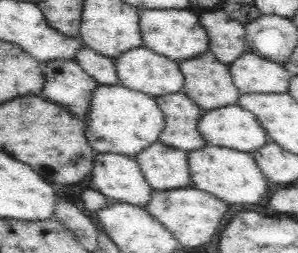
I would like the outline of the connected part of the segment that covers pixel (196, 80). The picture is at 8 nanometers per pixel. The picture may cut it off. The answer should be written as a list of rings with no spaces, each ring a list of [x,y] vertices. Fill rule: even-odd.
[[[212,51],[177,63],[184,77],[181,90],[203,112],[236,105],[240,94],[233,83],[228,65],[220,62]]]

